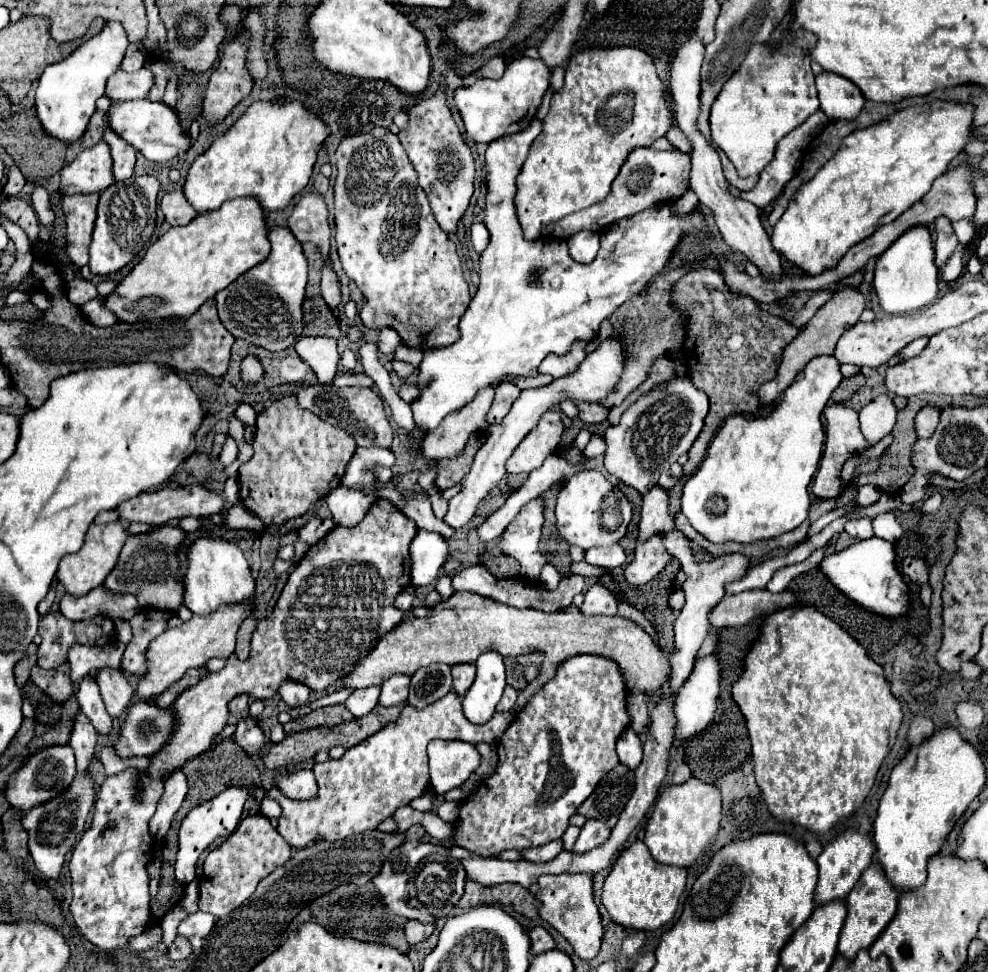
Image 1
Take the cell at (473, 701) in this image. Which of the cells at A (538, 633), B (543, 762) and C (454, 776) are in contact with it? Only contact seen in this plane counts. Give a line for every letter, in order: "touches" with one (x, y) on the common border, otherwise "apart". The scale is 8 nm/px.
A: touches (486, 652)
B: apart
C: apart

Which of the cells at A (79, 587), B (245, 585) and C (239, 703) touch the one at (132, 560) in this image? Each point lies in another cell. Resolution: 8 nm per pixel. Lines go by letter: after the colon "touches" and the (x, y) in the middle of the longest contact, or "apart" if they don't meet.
A: touches (117, 560)
B: touches (183, 575)
C: apart

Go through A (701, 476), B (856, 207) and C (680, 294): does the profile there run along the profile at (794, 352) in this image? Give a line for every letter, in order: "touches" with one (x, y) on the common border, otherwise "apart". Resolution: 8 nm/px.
A: touches (803, 369)
B: apart
C: touches (776, 370)

